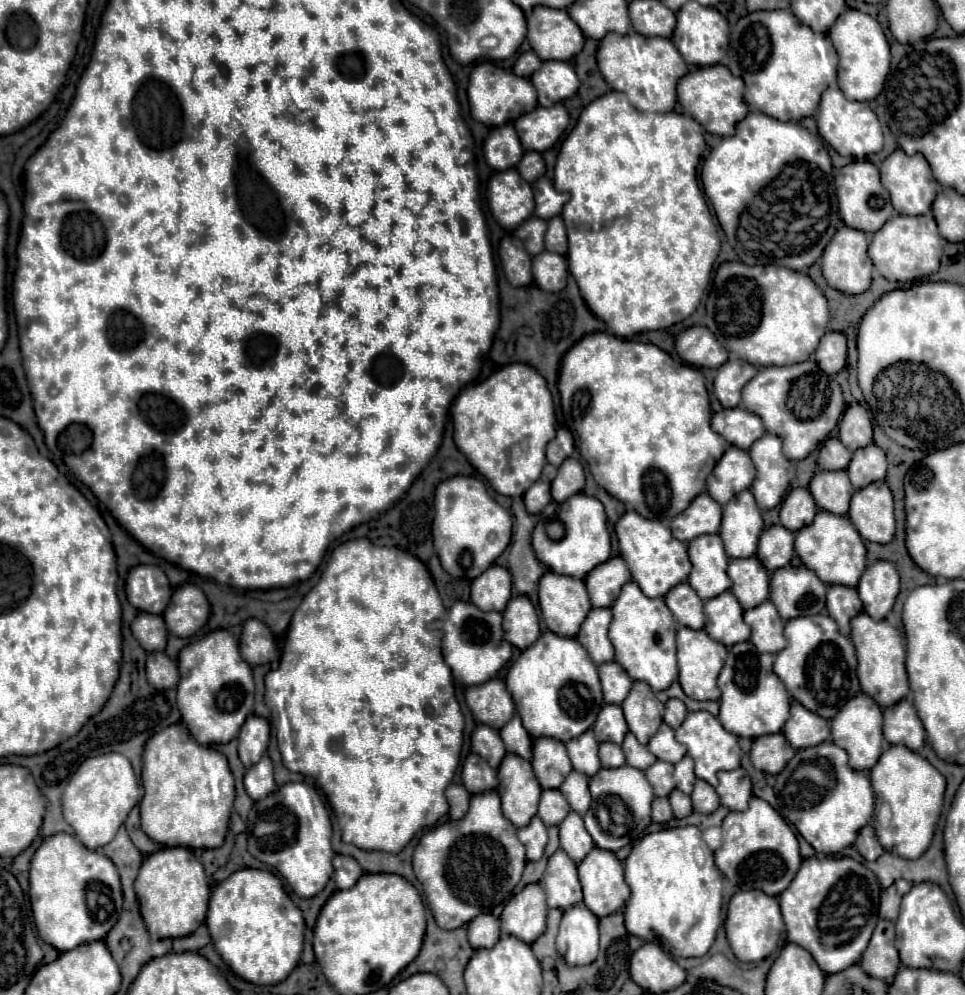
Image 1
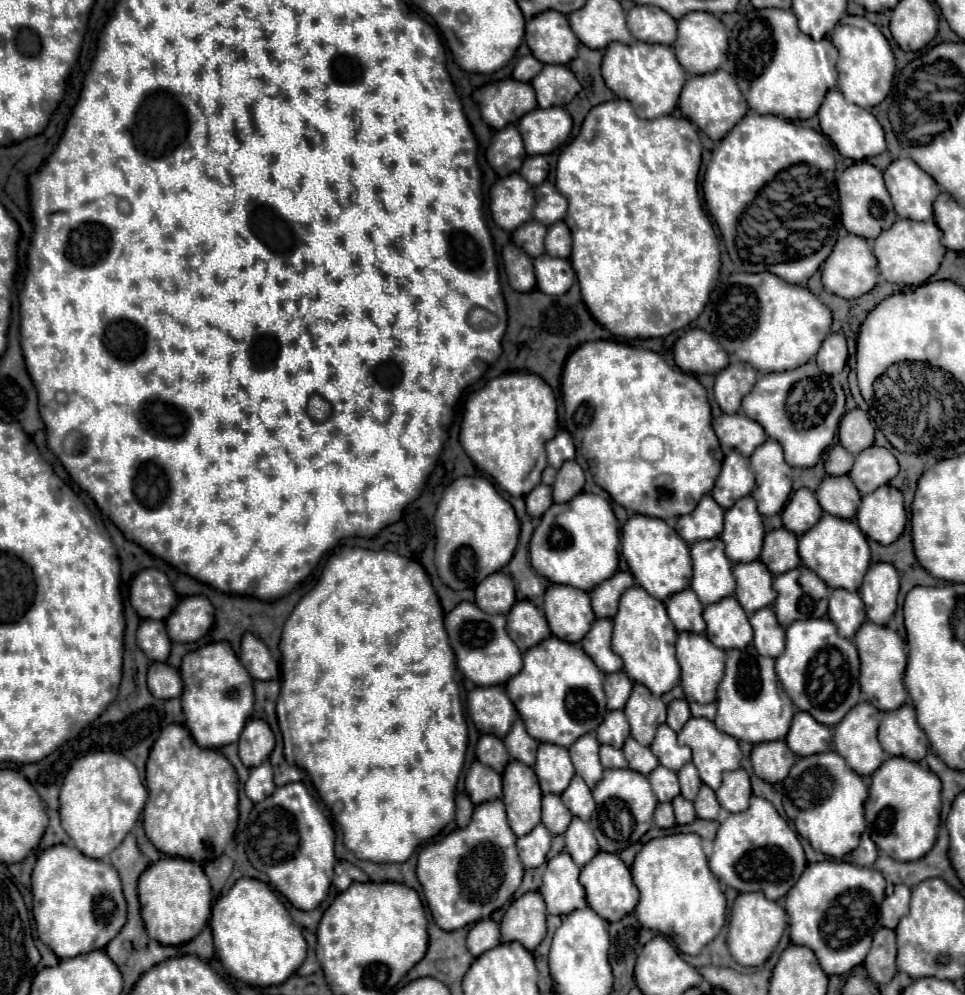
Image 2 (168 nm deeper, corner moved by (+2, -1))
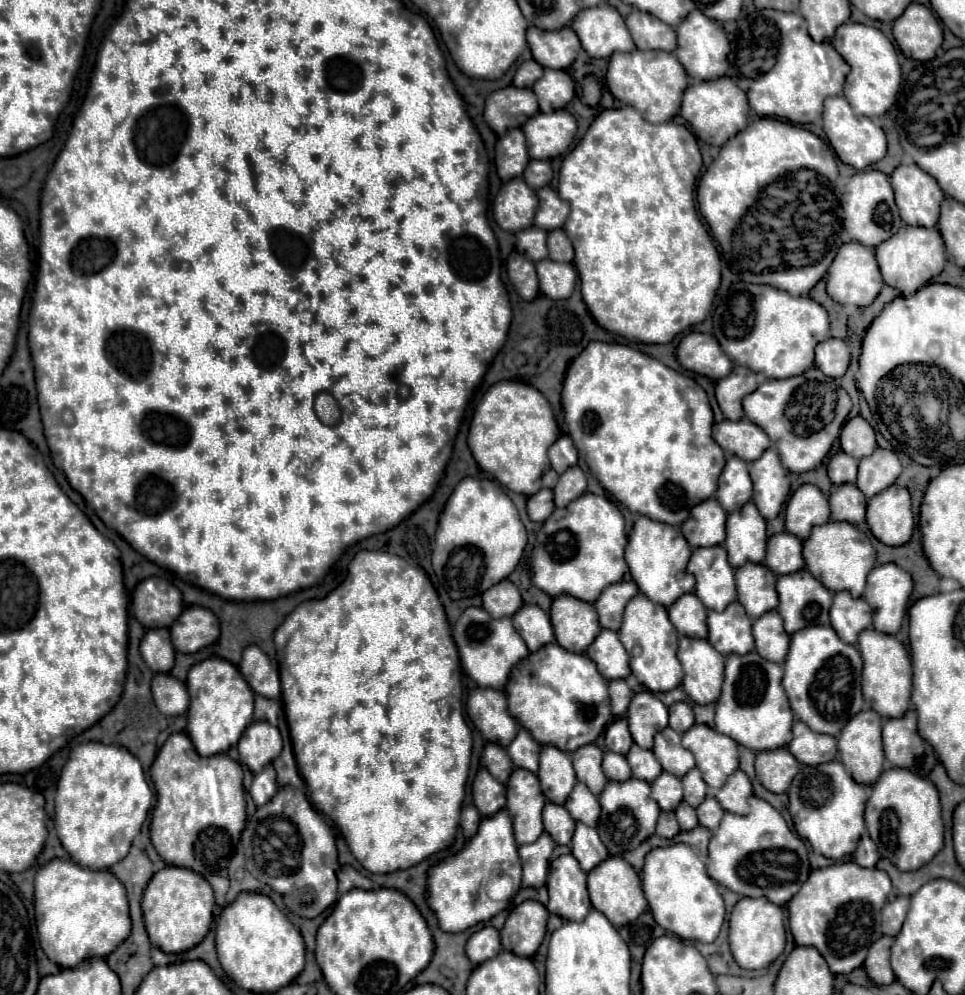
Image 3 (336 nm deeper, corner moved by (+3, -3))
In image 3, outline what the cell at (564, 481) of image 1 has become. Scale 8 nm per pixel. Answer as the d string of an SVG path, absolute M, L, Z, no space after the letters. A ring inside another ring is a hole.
M571 466L571 470L565 470L555 486L555 506L563 508L575 498L579 498L587 488L587 478L579 466Z

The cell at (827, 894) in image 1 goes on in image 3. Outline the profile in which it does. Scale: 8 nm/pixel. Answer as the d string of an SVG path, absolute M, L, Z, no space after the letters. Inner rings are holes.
M843 862L843 864L831 864L827 868L813 870L807 882L801 886L799 894L795 894L795 898L791 898L789 902L789 926L795 944L817 948L819 954L823 954L825 962L831 966L833 974L849 974L851 970L863 966L869 946L881 936L875 934L875 930L879 928L879 920L881 920L879 914L887 902L889 892L891 892L891 880L883 870L877 868L867 870L857 866L855 862Z

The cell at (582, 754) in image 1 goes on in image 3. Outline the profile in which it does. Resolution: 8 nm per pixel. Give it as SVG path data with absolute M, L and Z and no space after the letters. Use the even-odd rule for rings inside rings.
M587 744L581 746L579 750L575 750L571 754L571 760L575 762L575 774L577 780L587 784L589 790L599 796L603 786L607 784L607 778L601 770L601 760L603 760L603 752L595 746L595 744Z

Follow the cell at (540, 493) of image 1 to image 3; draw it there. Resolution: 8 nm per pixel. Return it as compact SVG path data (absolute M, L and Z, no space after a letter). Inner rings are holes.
M539 490L537 494L533 494L529 500L527 500L527 512L529 512L529 518L533 522L545 522L551 512L555 510L555 504L553 504L553 490Z

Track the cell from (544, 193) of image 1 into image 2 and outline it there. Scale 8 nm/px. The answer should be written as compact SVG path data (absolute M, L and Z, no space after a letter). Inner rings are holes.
M542 182L534 188L536 192L536 208L534 208L534 220L540 220L542 224L550 226L566 216L568 202L566 198L556 190L554 184Z

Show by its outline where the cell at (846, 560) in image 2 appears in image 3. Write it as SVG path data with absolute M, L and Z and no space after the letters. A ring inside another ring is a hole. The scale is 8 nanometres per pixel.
M827 522L827 526L815 526L811 538L803 544L803 558L807 570L827 586L831 592L847 590L853 598L861 598L865 578L875 566L875 548L869 538L849 522Z

